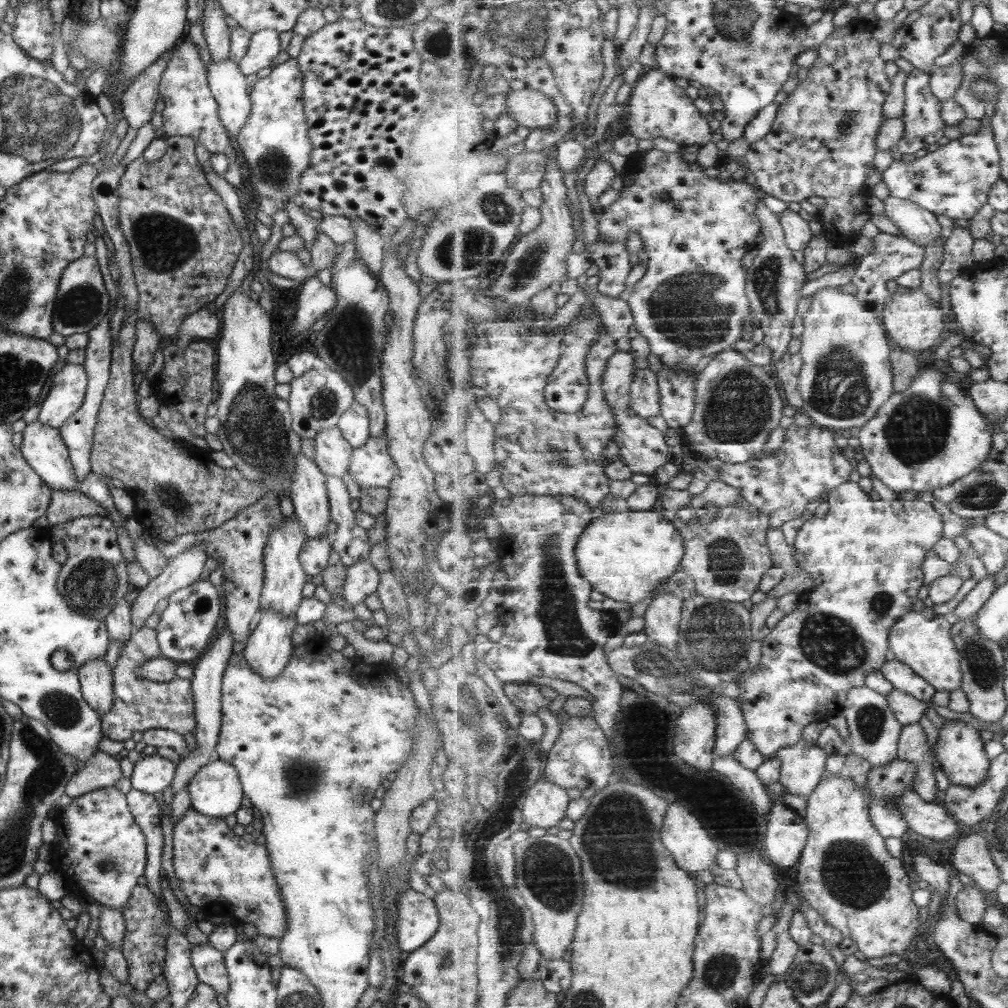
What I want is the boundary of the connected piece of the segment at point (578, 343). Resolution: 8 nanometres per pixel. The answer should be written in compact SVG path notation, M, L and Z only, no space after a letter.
M575 322L569 333L566 334L566 347L563 349L562 358L558 366L550 374L546 386L546 403L560 413L578 413L587 402L589 396L589 380L587 380L587 354L600 337L599 324L597 322Z

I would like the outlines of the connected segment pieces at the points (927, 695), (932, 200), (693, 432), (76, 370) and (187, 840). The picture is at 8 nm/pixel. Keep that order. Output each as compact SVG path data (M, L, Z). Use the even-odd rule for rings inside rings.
M899 660L888 661L880 671L893 683L895 689L908 692L919 700L930 703L931 698L937 694L933 684L929 684L919 673Z
M991 115L983 118L981 130L975 134L963 135L938 149L927 152L924 157L911 162L895 160L882 174L890 195L911 200L934 212L951 219L964 218L970 221L988 203L993 184L1002 180L1002 157L995 140Z
M733 348L714 355L698 372L695 412L691 422L681 429L682 442L707 458L717 458L725 463L746 463L765 456L767 440L779 427L785 408L775 379L769 370L765 372L763 367L755 366Z
M62 363L51 375L39 401L37 421L59 428L83 402L86 374L83 365Z
M191 808L187 809L172 828L172 868L183 894L194 910L205 915L226 914L238 924L253 924L258 934L263 936L279 939L285 932L285 911L270 869L265 845L244 841L241 836L232 833L223 819L202 816Z

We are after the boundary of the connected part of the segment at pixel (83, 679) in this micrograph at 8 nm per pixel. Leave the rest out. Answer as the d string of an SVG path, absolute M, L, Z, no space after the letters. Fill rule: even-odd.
M97 657L78 668L77 676L82 699L101 718L112 705L112 675L103 657Z

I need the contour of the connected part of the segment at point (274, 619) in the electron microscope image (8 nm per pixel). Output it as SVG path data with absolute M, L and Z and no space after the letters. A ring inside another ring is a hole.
M260 609L255 629L247 637L242 650L243 660L251 672L272 679L283 672L291 658L291 632L296 622L269 609Z

